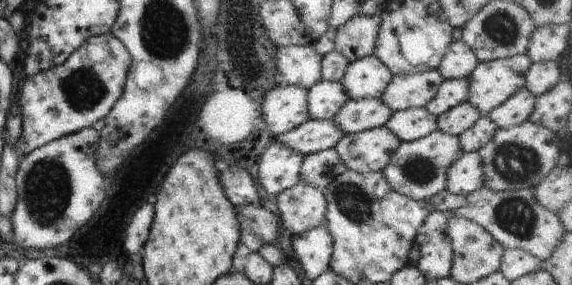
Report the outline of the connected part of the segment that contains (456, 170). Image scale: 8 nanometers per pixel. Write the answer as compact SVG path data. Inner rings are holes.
M478 152L463 153L447 170L447 188L453 194L468 196L484 186L484 173Z

